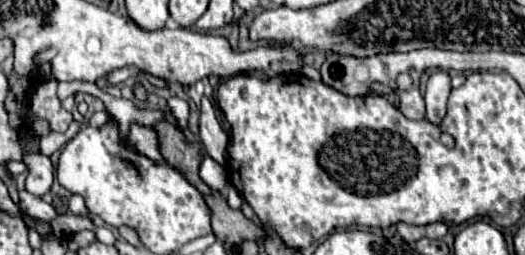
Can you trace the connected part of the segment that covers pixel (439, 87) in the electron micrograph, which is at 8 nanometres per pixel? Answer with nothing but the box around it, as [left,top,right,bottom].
[426,71,452,125]

